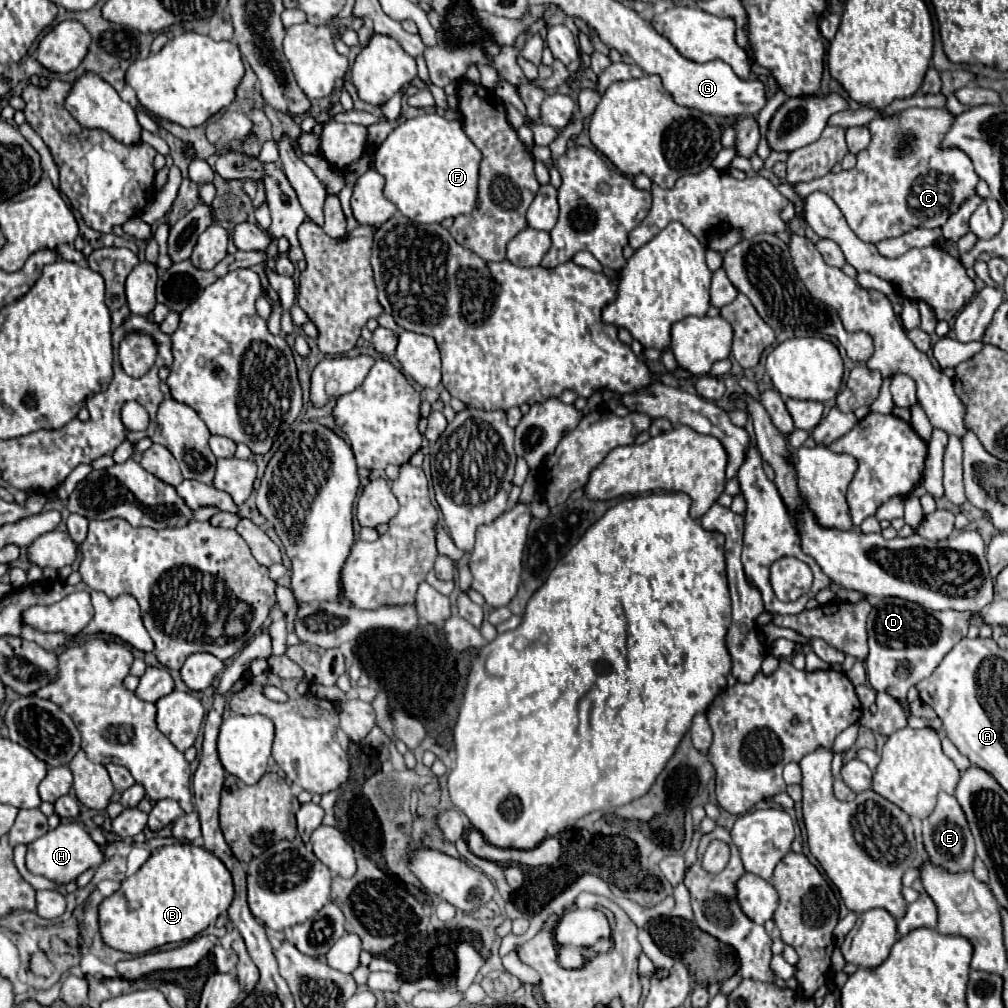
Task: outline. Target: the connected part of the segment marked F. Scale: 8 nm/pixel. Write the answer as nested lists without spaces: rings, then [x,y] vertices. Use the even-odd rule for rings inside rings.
[[[422,115],[398,125],[374,155],[374,169],[384,175],[384,195],[390,199],[402,215],[416,223],[442,223],[446,217],[458,217],[470,213],[476,207],[478,193],[478,167],[482,161],[480,149],[468,139],[458,121],[448,121],[440,115]]]

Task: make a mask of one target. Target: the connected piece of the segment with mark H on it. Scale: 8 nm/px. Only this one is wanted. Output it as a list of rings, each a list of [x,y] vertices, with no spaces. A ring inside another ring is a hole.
[[[64,821],[54,831],[48,831],[42,839],[36,839],[34,843],[30,843],[28,855],[26,855],[26,867],[32,873],[44,875],[46,879],[50,879],[58,885],[76,881],[78,875],[82,875],[88,869],[96,869],[102,863],[104,863],[102,847],[88,835],[86,829],[82,829],[74,821]]]

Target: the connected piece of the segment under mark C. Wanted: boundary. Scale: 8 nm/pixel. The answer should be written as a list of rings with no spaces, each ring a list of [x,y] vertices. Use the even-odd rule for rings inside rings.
[[[910,107],[890,117],[878,115],[866,125],[872,133],[872,143],[856,155],[858,163],[854,169],[828,173],[814,181],[798,183],[794,189],[802,197],[808,197],[812,191],[828,193],[844,213],[850,229],[866,243],[876,245],[916,227],[942,227],[976,193],[980,181],[964,151],[940,147],[954,119],[948,109],[922,107]],[[902,139],[910,139],[906,153],[898,153]]]

